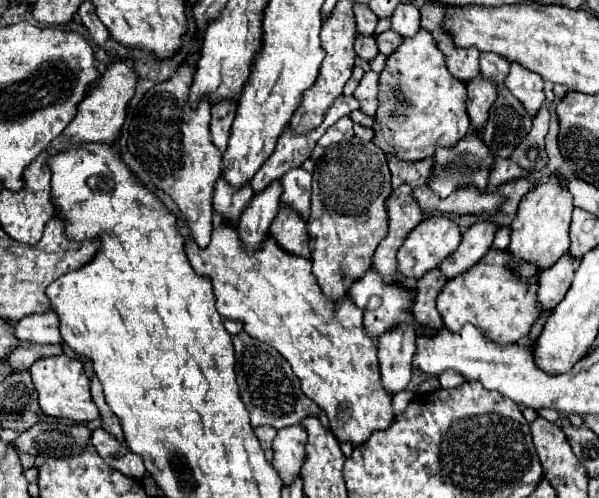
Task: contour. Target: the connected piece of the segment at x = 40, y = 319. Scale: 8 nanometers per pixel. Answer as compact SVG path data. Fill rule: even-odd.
M42 313L42 315L28 315L20 321L16 321L16 337L28 343L36 345L48 345L48 343L60 343L60 327L58 317L54 313Z

